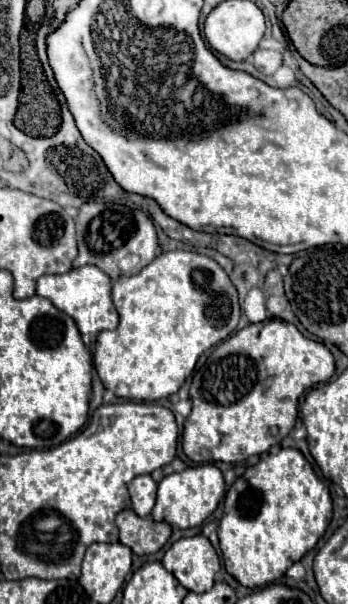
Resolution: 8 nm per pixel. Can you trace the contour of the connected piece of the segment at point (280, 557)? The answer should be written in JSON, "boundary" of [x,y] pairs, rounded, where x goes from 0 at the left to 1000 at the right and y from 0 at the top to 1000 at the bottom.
{"boundary":[[[805,742],[793,752],[747,758],[741,768],[707,775],[661,805],[644,828],[644,854],[626,868],[626,891],[641,935],[690,967],[713,974],[764,970],[816,954],[816,947],[897,911],[925,891],[954,858],[954,828],[943,805],[902,785],[891,765],[851,742]]]}

